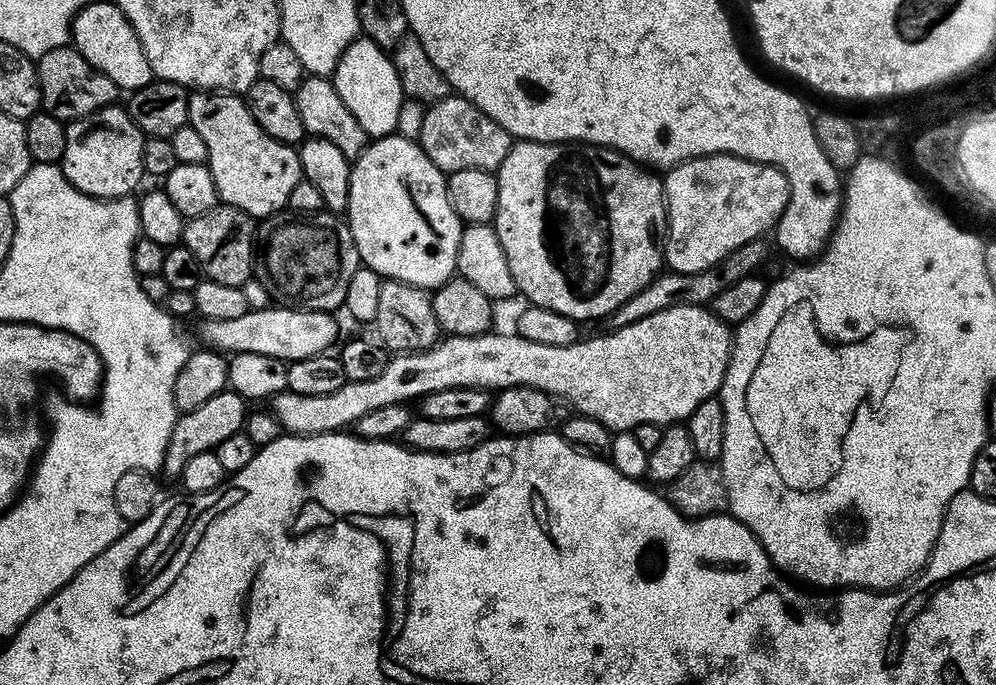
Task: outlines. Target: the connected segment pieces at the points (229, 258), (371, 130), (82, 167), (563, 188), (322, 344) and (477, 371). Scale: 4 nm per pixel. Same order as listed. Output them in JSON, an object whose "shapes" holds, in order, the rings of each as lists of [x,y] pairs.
{"shapes":[[[[221,202],[206,214],[198,214],[185,223],[182,243],[192,251],[194,258],[198,258],[198,266],[207,279],[243,288],[254,276],[252,264],[258,247],[256,224],[257,221],[242,210]]],[[[365,36],[353,40],[351,46],[340,55],[332,81],[338,96],[346,103],[369,137],[380,139],[397,129],[395,127],[400,120],[402,102],[405,103],[406,97],[401,90],[401,80],[394,70],[392,59],[385,49]]],[[[113,106],[103,108],[86,118],[67,121],[66,154],[60,159],[60,168],[64,177],[69,180],[82,194],[96,196],[100,200],[112,200],[115,196],[131,196],[137,190],[140,180],[145,179],[142,166],[142,142],[145,135],[130,118],[127,107]]],[[[516,140],[502,166],[495,173],[498,182],[498,206],[494,227],[502,250],[506,250],[506,262],[510,262],[510,274],[514,274],[517,293],[525,296],[529,305],[549,308],[566,318],[583,322],[583,320],[603,321],[618,306],[622,306],[638,290],[642,290],[655,276],[660,275],[665,267],[664,242],[668,234],[668,206],[664,203],[664,186],[661,177],[655,171],[641,166],[628,156],[615,152],[613,148],[602,148],[598,144],[569,142],[566,144],[543,144],[537,140]]],[[[269,306],[262,310],[250,310],[242,318],[225,320],[201,319],[200,336],[209,349],[221,354],[270,354],[285,362],[318,356],[329,351],[336,340],[335,315],[326,312],[302,312],[299,308]]],[[[670,306],[666,310],[658,310],[658,314],[650,314],[650,318],[642,318],[630,326],[622,326],[616,332],[603,335],[593,340],[580,338],[567,346],[542,346],[542,342],[530,342],[515,334],[503,336],[499,330],[485,332],[482,336],[444,336],[421,352],[393,355],[378,378],[370,378],[366,382],[347,381],[331,394],[280,392],[271,397],[270,411],[285,433],[317,436],[351,429],[356,420],[362,418],[362,414],[370,414],[370,410],[416,402],[438,390],[499,390],[510,386],[530,386],[548,392],[554,398],[563,398],[579,415],[602,422],[613,433],[627,432],[640,424],[667,426],[687,421],[698,402],[706,402],[719,393],[732,353],[729,325],[723,324],[708,306]]]]}

